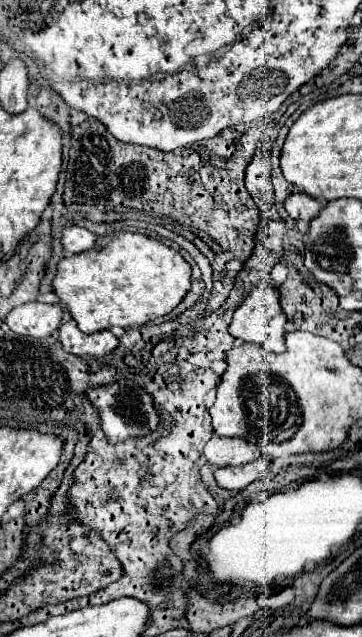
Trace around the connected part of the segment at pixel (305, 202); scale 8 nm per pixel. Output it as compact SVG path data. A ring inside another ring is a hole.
M293 193L291 197L285 199L287 213L295 221L303 221L303 223L311 223L311 219L315 219L315 215L319 215L319 211L323 207L325 207L325 201L323 199L309 197L305 193Z

